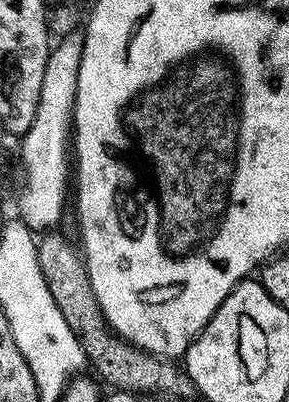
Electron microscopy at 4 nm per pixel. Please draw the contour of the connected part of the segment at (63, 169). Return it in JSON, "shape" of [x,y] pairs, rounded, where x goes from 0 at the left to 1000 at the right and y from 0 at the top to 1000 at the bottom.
{"shape":[[[263,67],[215,95],[208,112],[194,109],[180,119],[176,132],[163,142],[163,164],[156,167],[156,197],[142,197],[142,246],[128,256],[128,286],[114,286],[114,306],[100,316],[93,331],[76,333],[73,351],[80,363],[66,371],[66,391],[80,398],[80,420],[93,428],[93,473],[66,490],[66,530],[59,530],[62,547],[83,550],[111,570],[111,575],[176,575],[194,567],[190,560],[218,540],[218,517],[235,517],[239,510],[239,318],[253,291],[253,274],[260,269],[260,229],[266,226],[266,187],[273,184],[273,159],[280,157],[280,137],[287,134],[287,85],[284,70]]]}

